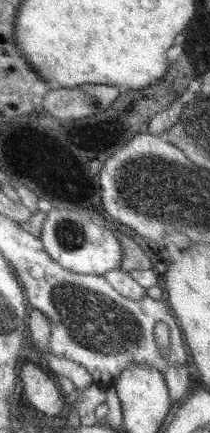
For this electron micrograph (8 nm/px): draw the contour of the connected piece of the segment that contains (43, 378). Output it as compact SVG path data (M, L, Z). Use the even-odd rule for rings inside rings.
M33 361L26 362L22 368L23 371L19 375L23 382L22 392L31 407L40 415L59 417L65 405L65 396L56 384L54 375Z

